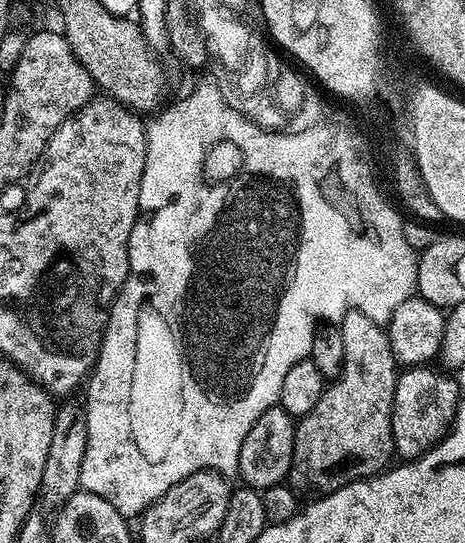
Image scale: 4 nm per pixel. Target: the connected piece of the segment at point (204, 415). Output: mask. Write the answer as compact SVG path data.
M202 84L195 90L191 96L186 96L183 100L178 100L174 105L171 103L165 107L151 122L145 125L146 129L146 161L144 162L144 174L140 182L140 202L138 203L138 220L134 224L134 229L130 235L130 272L126 275L126 281L118 291L118 297L110 306L110 321L106 323L106 333L102 339L102 349L98 351L98 361L94 363L94 371L88 377L86 388L86 405L84 411L86 414L86 425L88 426L88 436L86 449L84 450L84 462L80 470L80 488L83 492L91 492L99 495L105 501L110 502L112 506L120 512L125 518L141 517L149 504L155 504L166 491L176 482L188 478L197 472L217 472L219 474L237 473L238 463L240 462L240 446L244 446L244 438L248 438L248 430L256 426L260 414L264 414L269 408L275 407L280 398L280 385L284 382L288 370L296 366L296 362L307 359L310 355L312 346L312 334L316 327L314 315L318 312L318 304L347 304L345 307L350 310L363 312L372 322L383 326L389 325L392 314L400 302L404 302L410 296L415 295L418 282L418 256L412 247L405 242L405 236L402 233L404 225L403 218L398 217L399 209L389 204L384 197L378 193L378 188L374 185L374 175L372 170L365 170L358 164L354 152L350 152L350 138L340 129L328 129L323 131L312 130L294 138L276 138L276 136L267 136L257 129L251 128L244 118L240 118L237 110L228 103L227 97L222 97L222 92L214 84Z

